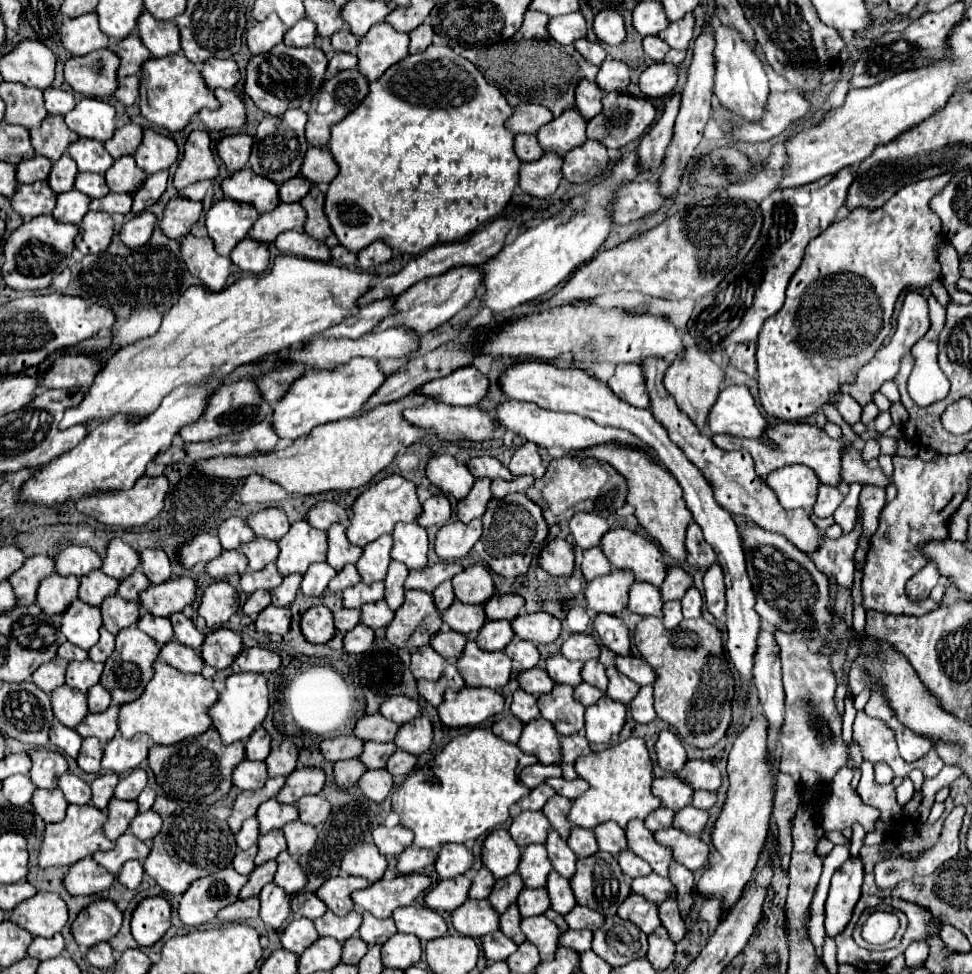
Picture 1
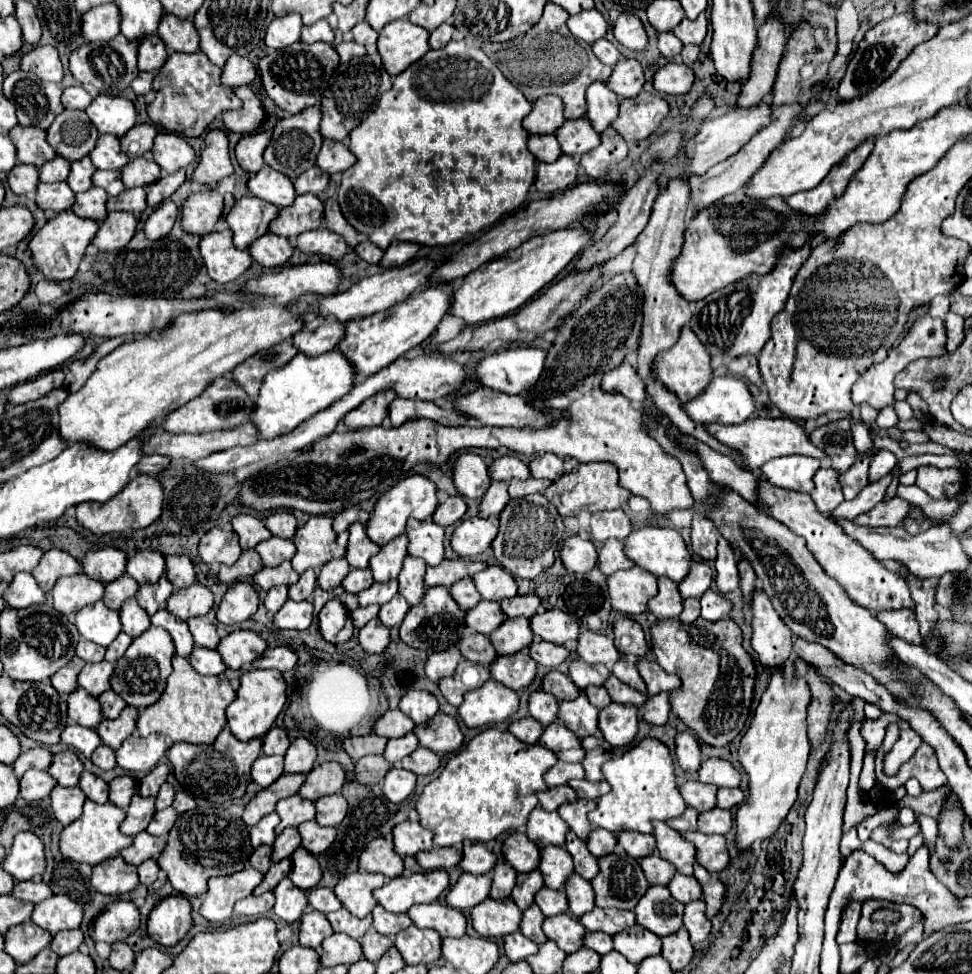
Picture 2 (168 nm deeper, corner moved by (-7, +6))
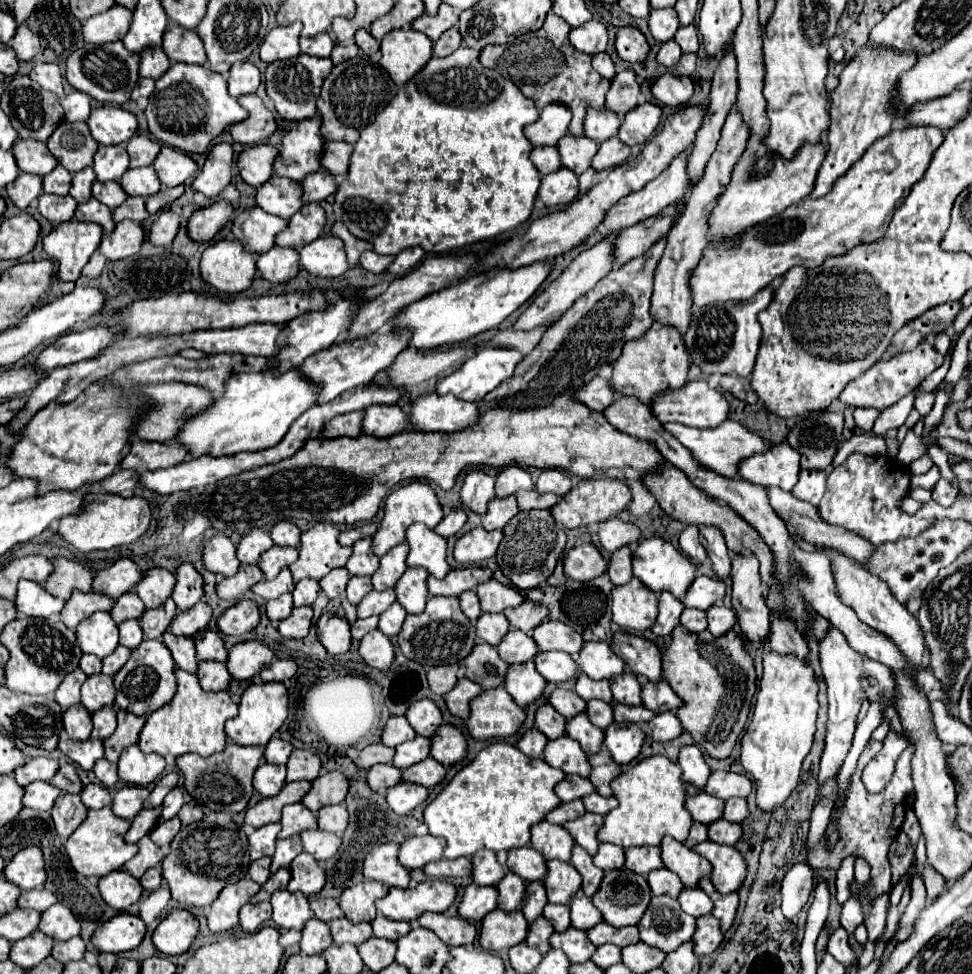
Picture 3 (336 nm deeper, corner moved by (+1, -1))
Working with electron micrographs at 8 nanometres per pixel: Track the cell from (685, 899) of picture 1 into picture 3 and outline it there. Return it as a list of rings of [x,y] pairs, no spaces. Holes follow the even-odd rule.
[[[702,877],[698,887],[704,893],[708,893],[708,897],[712,899],[712,903],[714,903],[712,915],[716,915],[716,919],[720,921],[720,929],[728,931],[734,923],[734,915],[736,915],[736,907],[738,907],[738,893],[726,893],[726,895],[718,893],[708,877]]]

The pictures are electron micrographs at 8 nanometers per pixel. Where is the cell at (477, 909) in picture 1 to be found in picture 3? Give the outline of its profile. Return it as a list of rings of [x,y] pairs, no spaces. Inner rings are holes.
[[[494,909],[494,913],[488,913],[480,921],[478,943],[488,951],[508,949],[512,945],[522,943],[526,931],[528,931],[528,921],[524,919],[522,911],[508,913],[508,911]]]

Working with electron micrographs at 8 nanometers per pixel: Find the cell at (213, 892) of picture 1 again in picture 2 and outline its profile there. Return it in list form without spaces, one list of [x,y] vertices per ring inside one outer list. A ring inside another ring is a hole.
[[[246,866],[246,870],[232,876],[212,878],[212,882],[208,882],[208,892],[202,898],[200,914],[212,924],[222,924],[232,916],[234,904],[250,896],[262,878],[262,872],[254,870],[252,866]]]

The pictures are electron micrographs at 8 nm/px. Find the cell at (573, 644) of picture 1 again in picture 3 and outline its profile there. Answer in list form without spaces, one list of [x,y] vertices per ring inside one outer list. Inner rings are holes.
[[[600,641],[584,643],[578,653],[576,665],[592,679],[610,679],[624,671],[624,661],[614,655],[608,643]]]

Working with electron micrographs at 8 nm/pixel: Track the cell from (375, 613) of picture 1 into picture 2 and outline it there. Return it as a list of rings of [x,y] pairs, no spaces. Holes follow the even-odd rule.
[[[396,594],[388,604],[384,604],[382,608],[380,608],[380,622],[384,624],[384,626],[388,626],[388,628],[394,628],[394,626],[398,626],[402,620],[404,620],[404,616],[406,616],[406,612],[410,610],[410,606],[408,606],[408,602],[400,596],[400,594]]]

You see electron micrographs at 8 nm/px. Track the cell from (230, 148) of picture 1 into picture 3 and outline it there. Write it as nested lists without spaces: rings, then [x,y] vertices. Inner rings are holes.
[[[264,143],[252,145],[250,149],[242,151],[238,155],[240,177],[252,187],[266,183],[272,175],[272,161],[276,159],[276,155],[278,155],[278,149]]]

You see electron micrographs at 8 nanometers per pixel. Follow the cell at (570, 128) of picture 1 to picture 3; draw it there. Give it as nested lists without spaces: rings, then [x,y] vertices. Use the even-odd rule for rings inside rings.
[[[570,133],[564,135],[558,141],[558,151],[560,151],[560,159],[562,165],[570,171],[574,171],[576,175],[584,173],[586,169],[590,169],[590,159],[596,155],[598,151],[598,143],[580,135],[580,137],[572,137]]]

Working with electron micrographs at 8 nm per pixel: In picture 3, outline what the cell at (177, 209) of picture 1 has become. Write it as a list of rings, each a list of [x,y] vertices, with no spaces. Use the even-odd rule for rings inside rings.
[[[218,201],[218,203],[212,203],[208,207],[196,209],[188,219],[186,233],[192,241],[210,241],[216,237],[220,227],[226,221],[230,221],[232,213],[234,213],[234,209],[226,201],[222,201],[222,203]]]

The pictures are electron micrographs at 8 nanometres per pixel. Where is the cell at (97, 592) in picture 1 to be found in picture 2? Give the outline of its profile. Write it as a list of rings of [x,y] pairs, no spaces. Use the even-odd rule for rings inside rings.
[[[124,574],[124,578],[118,578],[116,582],[108,582],[106,584],[106,594],[104,594],[104,604],[112,610],[120,610],[120,606],[134,598],[138,592],[138,582],[134,578],[130,578],[128,574]]]

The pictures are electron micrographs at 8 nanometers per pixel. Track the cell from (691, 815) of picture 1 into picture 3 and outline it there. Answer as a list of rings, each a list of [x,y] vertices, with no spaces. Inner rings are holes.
[[[718,819],[712,825],[708,825],[708,839],[716,841],[716,843],[724,843],[724,845],[734,845],[740,837],[742,829],[738,823],[726,821],[726,819]]]

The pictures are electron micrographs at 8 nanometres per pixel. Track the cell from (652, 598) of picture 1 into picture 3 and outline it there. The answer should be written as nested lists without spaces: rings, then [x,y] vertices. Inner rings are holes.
[[[664,591],[658,597],[658,617],[656,617],[656,625],[652,627],[652,631],[656,635],[668,637],[672,633],[672,629],[678,625],[678,617],[682,613],[684,605],[680,603],[680,599],[672,597],[672,593]]]

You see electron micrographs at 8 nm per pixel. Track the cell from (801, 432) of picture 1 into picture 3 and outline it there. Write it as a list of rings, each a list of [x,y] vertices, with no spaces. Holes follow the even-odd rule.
[[[732,419],[724,421],[716,429],[694,429],[694,427],[680,425],[680,423],[668,423],[668,425],[664,425],[664,429],[668,429],[684,447],[688,447],[700,465],[704,465],[724,477],[736,477],[738,465],[744,457],[752,457],[752,453],[762,453],[770,445],[760,433],[754,433],[754,431],[746,429],[742,423],[732,421]]]

